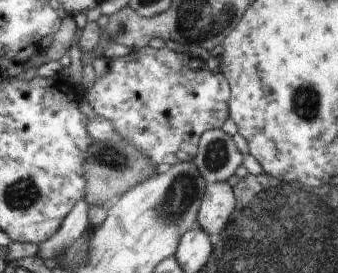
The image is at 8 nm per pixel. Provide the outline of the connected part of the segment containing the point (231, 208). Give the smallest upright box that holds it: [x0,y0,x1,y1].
[196,182,236,235]

